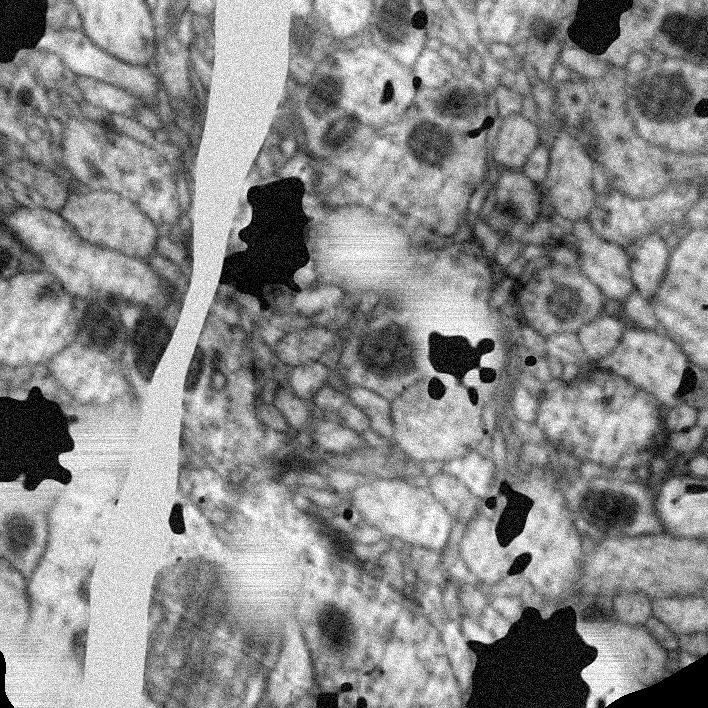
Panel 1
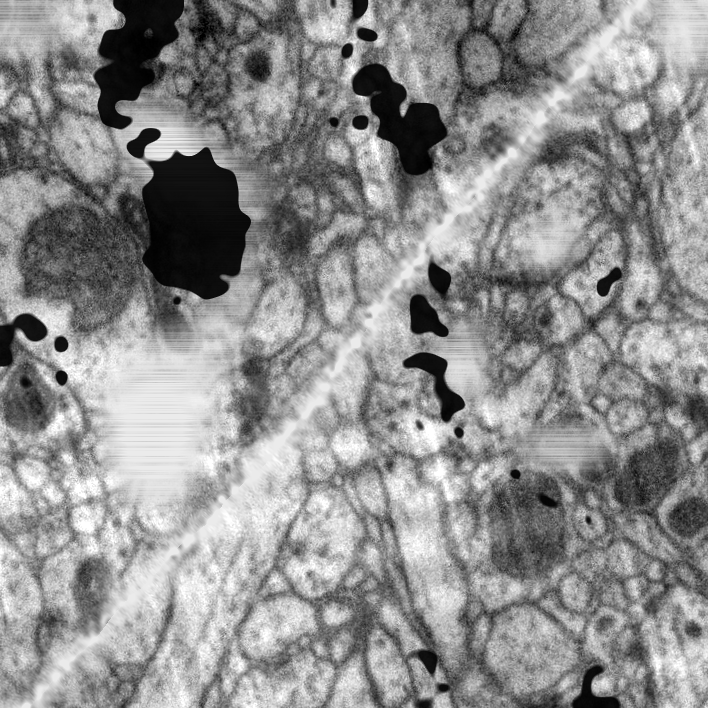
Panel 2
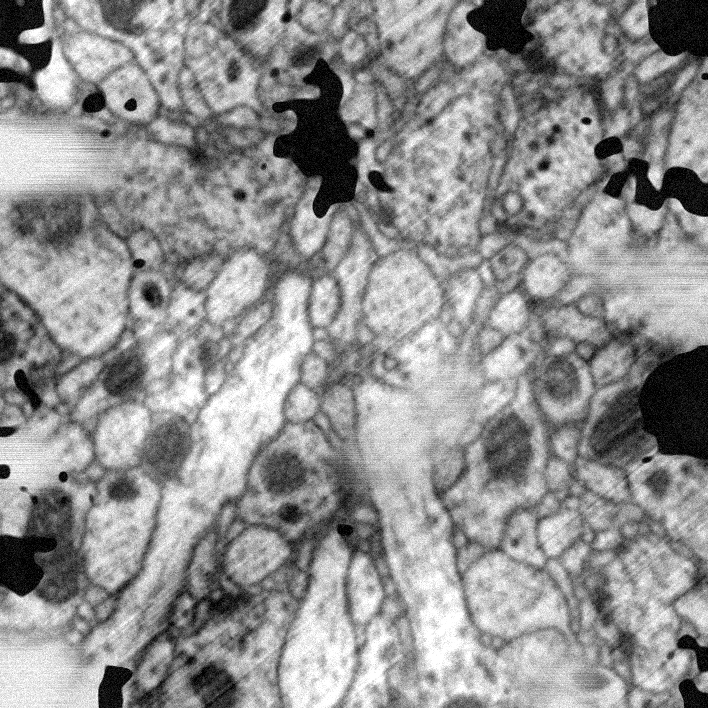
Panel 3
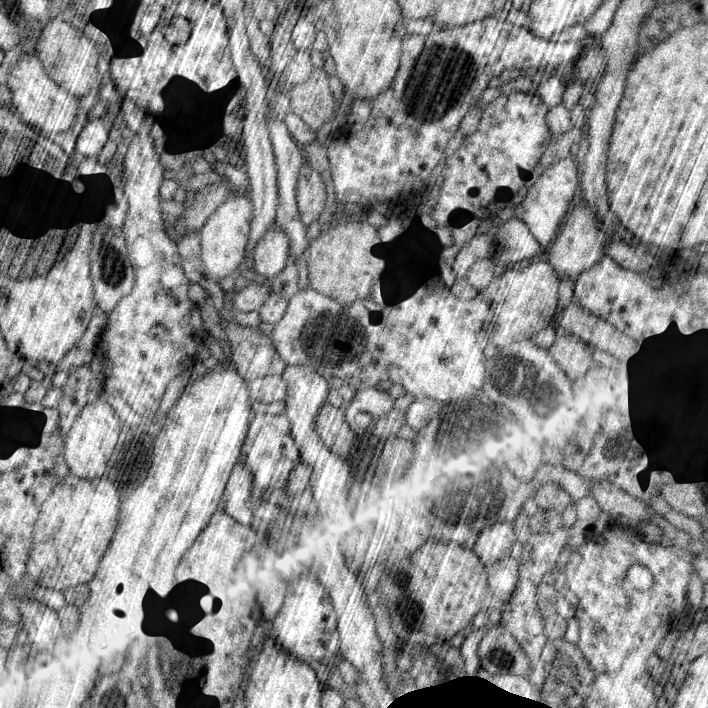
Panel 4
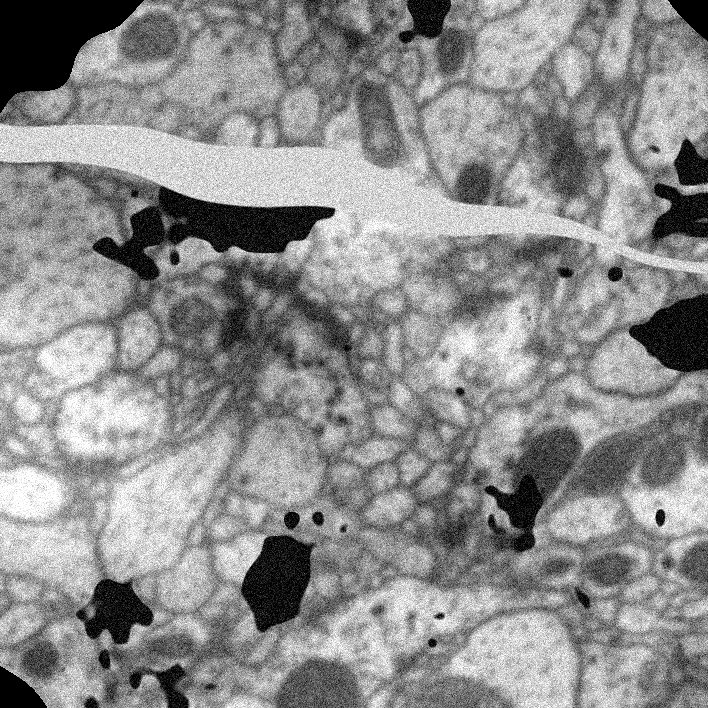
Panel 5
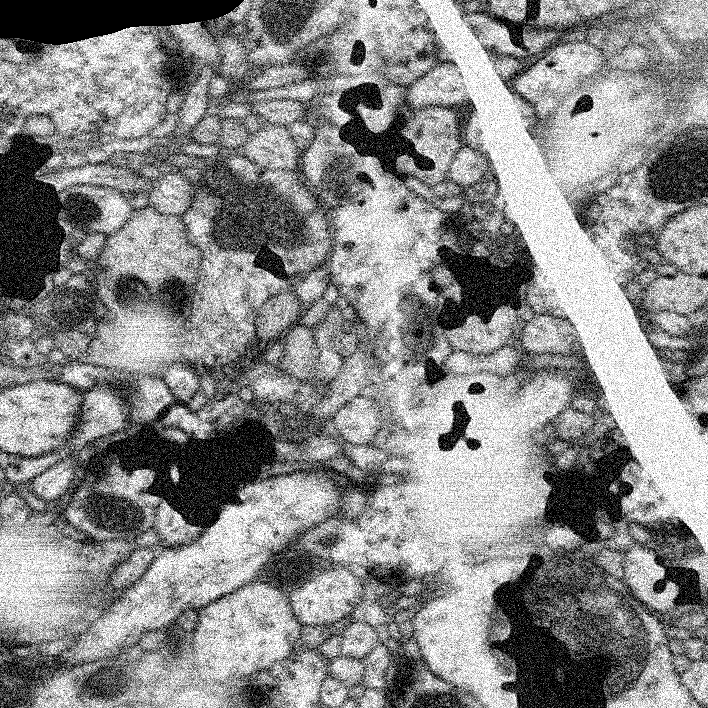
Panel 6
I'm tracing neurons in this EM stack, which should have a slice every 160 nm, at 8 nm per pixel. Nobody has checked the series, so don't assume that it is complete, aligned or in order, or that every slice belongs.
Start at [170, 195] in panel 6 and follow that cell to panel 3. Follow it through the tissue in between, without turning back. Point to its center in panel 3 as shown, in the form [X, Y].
[556, 533]

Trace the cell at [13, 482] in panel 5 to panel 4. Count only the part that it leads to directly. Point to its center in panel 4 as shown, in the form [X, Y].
[567, 4]

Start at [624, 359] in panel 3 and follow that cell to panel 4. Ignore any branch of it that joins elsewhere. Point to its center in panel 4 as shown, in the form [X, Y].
[576, 356]

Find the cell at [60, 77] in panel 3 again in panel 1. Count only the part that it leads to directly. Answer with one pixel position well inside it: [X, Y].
[294, 676]

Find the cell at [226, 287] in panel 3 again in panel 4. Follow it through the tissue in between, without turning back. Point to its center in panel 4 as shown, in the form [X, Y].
[224, 236]

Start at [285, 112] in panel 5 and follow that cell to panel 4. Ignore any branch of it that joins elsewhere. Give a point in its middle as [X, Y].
[524, 457]

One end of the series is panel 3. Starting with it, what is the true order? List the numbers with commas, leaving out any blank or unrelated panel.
3, 2, 4, 6, 1, 5

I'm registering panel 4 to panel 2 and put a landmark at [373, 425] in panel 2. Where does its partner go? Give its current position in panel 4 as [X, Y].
[323, 350]

